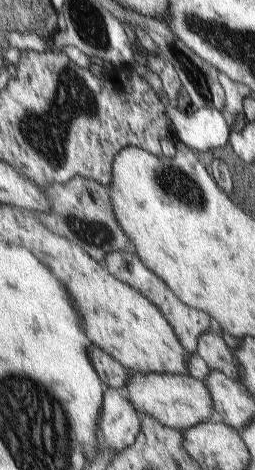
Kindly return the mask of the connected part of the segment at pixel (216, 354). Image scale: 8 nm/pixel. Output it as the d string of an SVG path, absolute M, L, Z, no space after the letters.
M214 328L207 331L200 337L197 353L205 361L210 371L221 371L229 376L229 379L239 378L239 363L227 347L227 343L221 339L219 333L214 332Z

